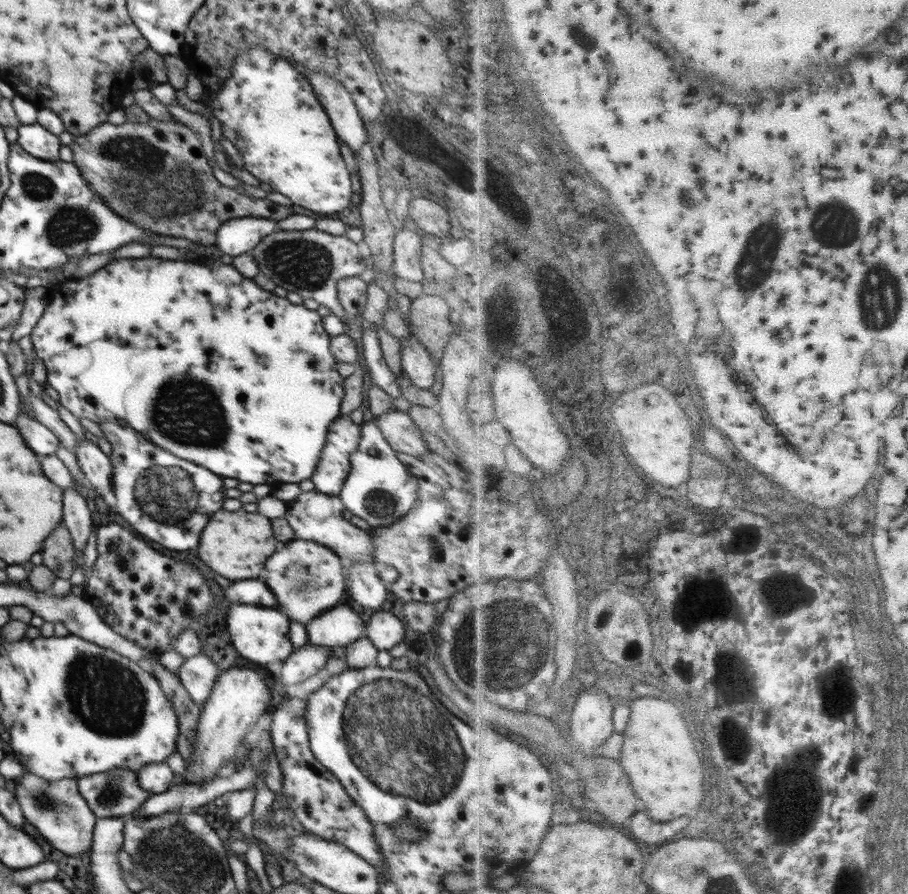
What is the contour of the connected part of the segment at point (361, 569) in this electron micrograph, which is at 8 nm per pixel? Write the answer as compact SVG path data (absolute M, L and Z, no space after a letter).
M355 562L350 567L350 576L346 580L349 587L348 595L352 598L353 602L356 602L358 606L364 609L370 609L376 612L376 609L386 608L386 588L384 587L384 580L382 580L376 573L374 563Z

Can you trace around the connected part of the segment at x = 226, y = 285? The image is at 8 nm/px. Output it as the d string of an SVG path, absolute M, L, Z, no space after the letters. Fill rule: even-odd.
M158 257L142 258L142 260L116 260L112 264L108 264L106 268L86 276L86 278L78 278L78 280L72 280L72 282L58 282L55 286L51 285L52 297L49 300L47 309L44 310L40 321L36 324L36 327L32 330L31 340L34 348L36 358L42 360L46 367L48 384L56 390L60 396L59 403L66 408L66 410L74 413L79 419L87 418L94 422L101 424L102 421L110 419L119 420L123 425L129 426L137 433L140 432L142 436L145 436L150 442L154 442L156 446L162 446L166 450L170 450L172 454L178 454L182 460L188 462L196 462L200 466L206 466L208 470L212 470L214 474L220 474L220 476L226 476L226 478L236 478L240 482L252 482L252 484L270 484L274 480L280 480L280 482L286 483L299 483L300 481L308 480L314 475L316 467L318 467L318 458L321 457L322 449L326 444L328 429L338 417L342 416L340 406L342 403L342 397L344 397L344 381L345 378L338 374L337 362L334 360L330 352L330 337L323 328L323 318L318 315L315 310L310 310L304 305L293 304L288 299L278 297L274 292L266 291L260 287L251 278L246 278L243 274L240 274L232 264L227 265L222 263L221 260L215 260L214 263L196 262L192 260L179 260L179 259L163 259Z

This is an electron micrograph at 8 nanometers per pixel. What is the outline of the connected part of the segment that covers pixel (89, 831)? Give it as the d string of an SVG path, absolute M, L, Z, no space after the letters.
M25 768L15 783L15 797L25 820L34 824L34 828L40 830L40 835L44 836L53 848L70 856L91 850L97 819L86 799L80 794L74 777L49 781Z

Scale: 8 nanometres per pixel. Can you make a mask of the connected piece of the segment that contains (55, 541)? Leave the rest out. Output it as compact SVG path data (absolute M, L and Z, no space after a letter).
M63 525L54 529L54 532L43 542L40 550L43 556L43 565L47 566L57 576L69 580L75 564L75 546L69 530Z

